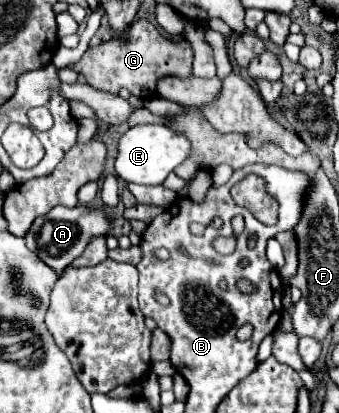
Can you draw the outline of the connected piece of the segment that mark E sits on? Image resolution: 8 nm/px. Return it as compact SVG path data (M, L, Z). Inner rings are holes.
M134 125L122 137L118 145L116 173L124 181L140 185L160 185L178 165L192 155L190 141L166 125Z

